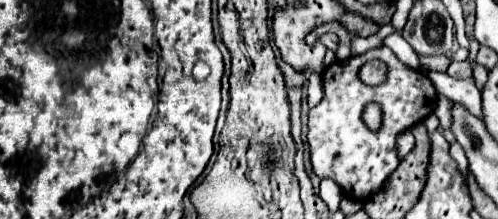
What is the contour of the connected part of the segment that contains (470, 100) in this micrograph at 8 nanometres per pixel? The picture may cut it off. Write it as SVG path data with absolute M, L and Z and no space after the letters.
M430 72L428 78L432 80L440 96L446 96L454 102L462 102L466 104L466 108L470 108L470 112L478 112L478 116L482 116L480 88L476 86L474 76L468 80L456 80L456 78L450 78L446 72Z

